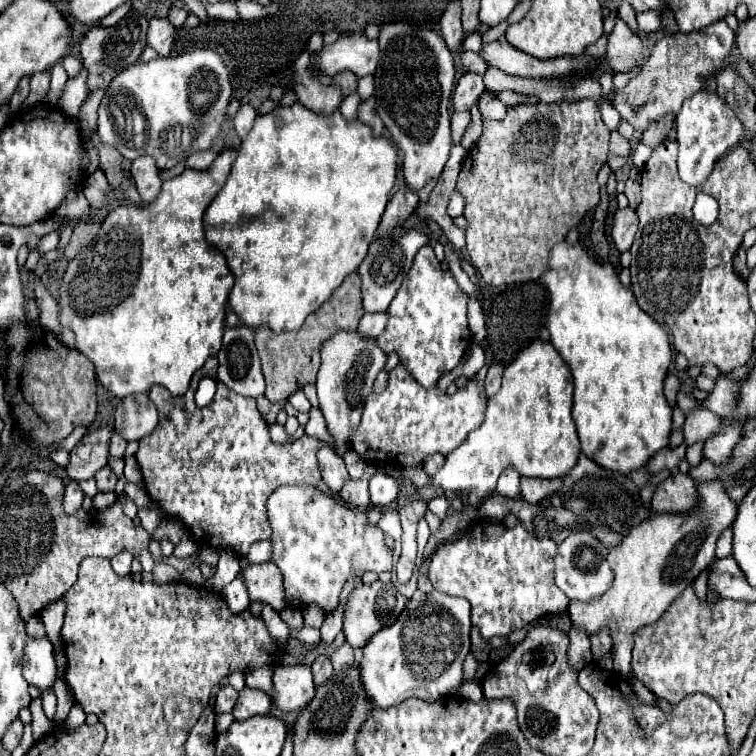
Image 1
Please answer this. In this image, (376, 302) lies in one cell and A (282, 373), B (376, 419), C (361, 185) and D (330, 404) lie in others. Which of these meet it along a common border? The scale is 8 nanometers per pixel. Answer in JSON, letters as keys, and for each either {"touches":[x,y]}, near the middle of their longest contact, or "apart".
{"A":{"touches":[361,291]},"B":"apart","C":{"touches":[366,254]},"D":"apart"}

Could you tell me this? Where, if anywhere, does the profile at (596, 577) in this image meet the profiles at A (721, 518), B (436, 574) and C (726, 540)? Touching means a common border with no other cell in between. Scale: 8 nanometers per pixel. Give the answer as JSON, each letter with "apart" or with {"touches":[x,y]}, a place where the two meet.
{"A":{"touches":[607,586]},"B":{"touches":[553,576]},"C":"apart"}

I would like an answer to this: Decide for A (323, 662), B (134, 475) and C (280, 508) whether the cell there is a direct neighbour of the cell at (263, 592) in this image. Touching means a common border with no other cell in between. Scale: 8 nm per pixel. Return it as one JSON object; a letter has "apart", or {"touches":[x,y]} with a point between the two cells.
{"A":"apart","B":"apart","C":{"touches":[282,581]}}

